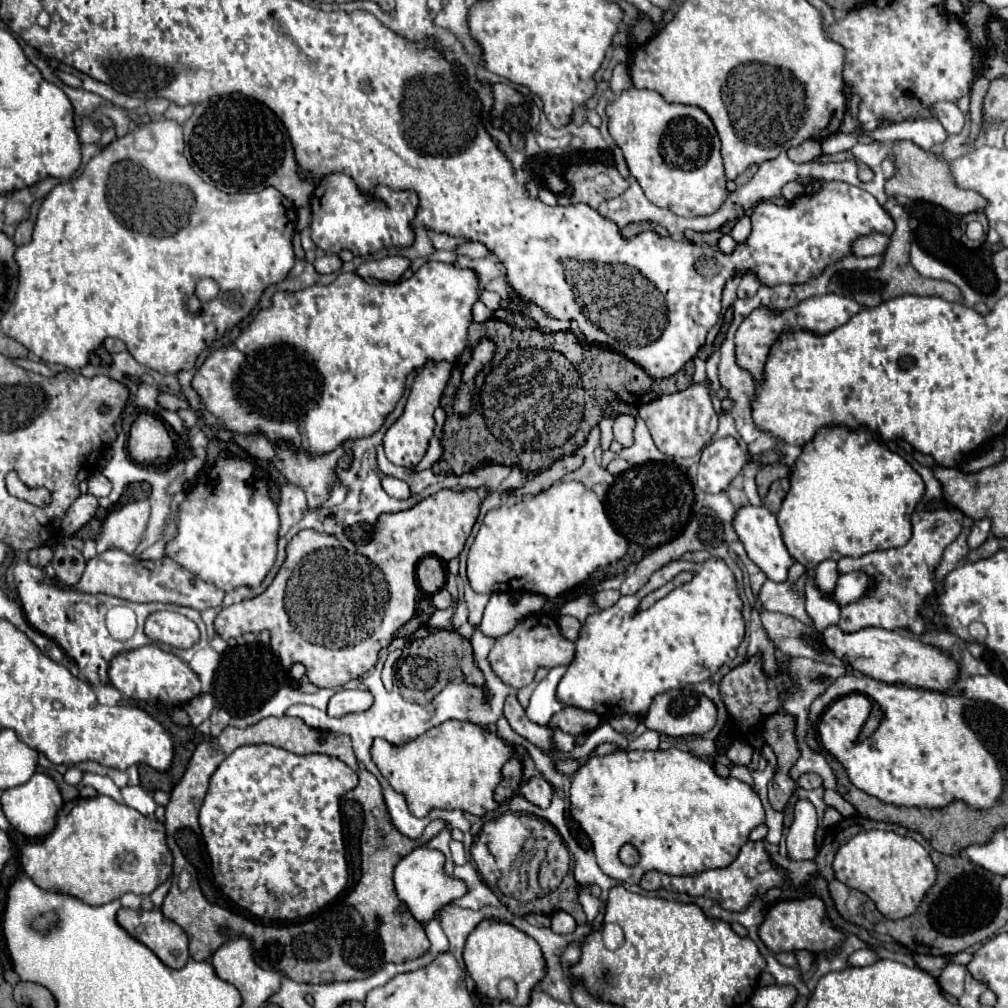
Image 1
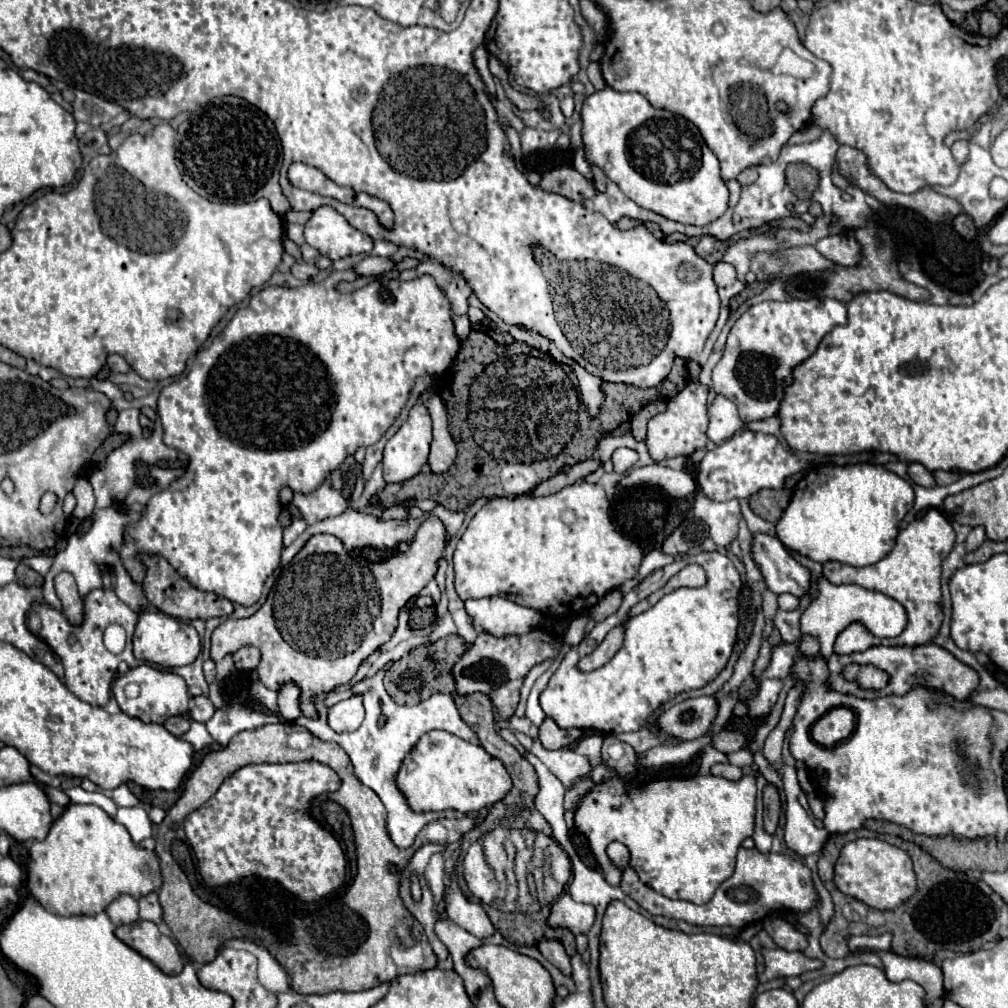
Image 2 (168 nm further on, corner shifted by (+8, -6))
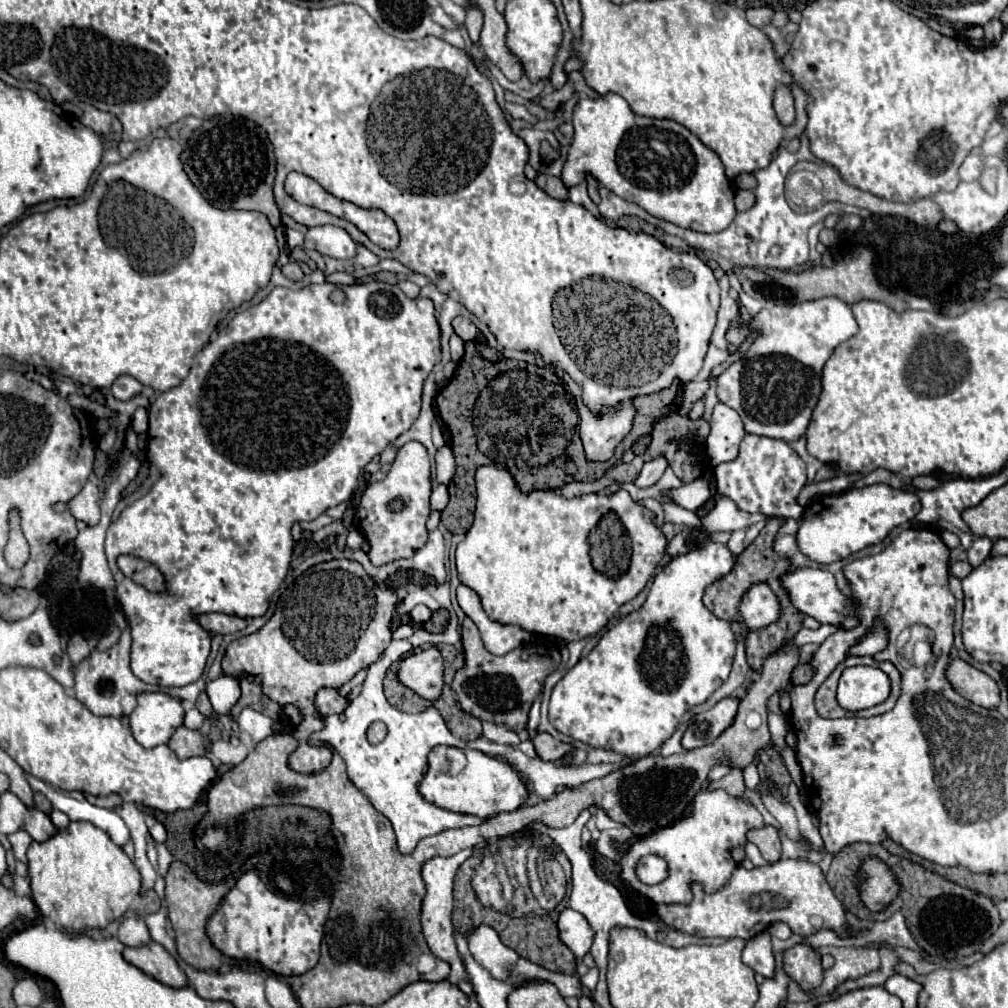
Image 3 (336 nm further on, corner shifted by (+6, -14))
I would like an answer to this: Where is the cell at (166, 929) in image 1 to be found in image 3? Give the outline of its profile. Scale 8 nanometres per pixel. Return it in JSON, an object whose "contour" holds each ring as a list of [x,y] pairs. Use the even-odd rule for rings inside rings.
{"contour":[[[156,942],[140,948],[124,948],[124,960],[170,988],[184,988],[188,984],[178,962]]]}

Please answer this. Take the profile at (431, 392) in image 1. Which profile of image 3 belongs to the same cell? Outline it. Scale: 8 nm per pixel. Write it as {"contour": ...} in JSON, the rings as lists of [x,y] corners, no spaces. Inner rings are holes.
{"contour":[[[408,442],[398,450],[398,456],[382,482],[370,484],[356,510],[356,524],[370,542],[370,562],[384,566],[398,558],[412,558],[428,540],[426,520],[430,516],[430,460],[420,442]],[[392,500],[402,500],[402,510],[390,510]]]}

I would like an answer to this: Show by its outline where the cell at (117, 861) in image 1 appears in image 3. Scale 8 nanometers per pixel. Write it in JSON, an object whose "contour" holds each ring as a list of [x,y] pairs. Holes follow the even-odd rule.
{"contour":[[[70,822],[66,830],[60,830],[46,842],[32,842],[28,848],[28,874],[32,886],[32,898],[40,908],[44,918],[50,918],[60,930],[80,934],[88,928],[106,928],[112,920],[122,918],[126,912],[136,914],[154,914],[160,910],[162,900],[156,892],[148,892],[140,896],[140,874],[132,860],[124,854],[120,846],[116,846],[110,836],[86,822]]]}

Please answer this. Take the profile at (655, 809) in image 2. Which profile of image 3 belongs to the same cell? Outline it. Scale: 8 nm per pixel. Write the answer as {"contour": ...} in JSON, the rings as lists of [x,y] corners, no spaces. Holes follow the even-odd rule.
{"contour":[[[700,790],[700,794],[694,798],[694,808],[688,818],[682,818],[670,828],[662,828],[662,832],[654,832],[654,836],[644,836],[642,840],[634,840],[630,844],[628,852],[620,860],[622,880],[656,904],[690,904],[690,882],[702,882],[704,892],[708,894],[722,888],[722,884],[726,884],[730,878],[730,872],[744,860],[746,832],[762,826],[762,814],[746,798],[732,798],[724,790]],[[646,854],[664,858],[670,868],[670,876],[656,886],[642,884],[636,876],[636,862]]]}

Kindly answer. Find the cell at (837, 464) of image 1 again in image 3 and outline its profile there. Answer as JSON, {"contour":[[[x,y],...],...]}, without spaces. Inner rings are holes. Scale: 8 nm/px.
{"contour":[[[886,484],[852,488],[834,496],[818,496],[804,508],[800,518],[798,548],[814,562],[832,564],[870,544],[882,542],[892,528],[912,520],[918,512],[920,498],[916,492],[896,490]]]}

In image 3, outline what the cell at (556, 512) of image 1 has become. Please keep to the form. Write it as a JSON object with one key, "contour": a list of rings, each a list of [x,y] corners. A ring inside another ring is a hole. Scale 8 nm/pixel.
{"contour":[[[498,466],[478,468],[476,488],[478,502],[474,510],[474,526],[456,548],[456,570],[460,582],[480,594],[482,606],[494,622],[514,624],[530,634],[556,636],[566,642],[588,638],[600,632],[622,604],[640,594],[664,556],[666,538],[654,524],[654,512],[634,502],[626,490],[618,490],[616,494],[586,494],[572,500],[564,498],[556,490],[522,494],[514,476]],[[604,512],[616,512],[632,538],[632,564],[620,580],[608,580],[598,574],[592,568],[592,558],[588,554],[588,532]]]}

